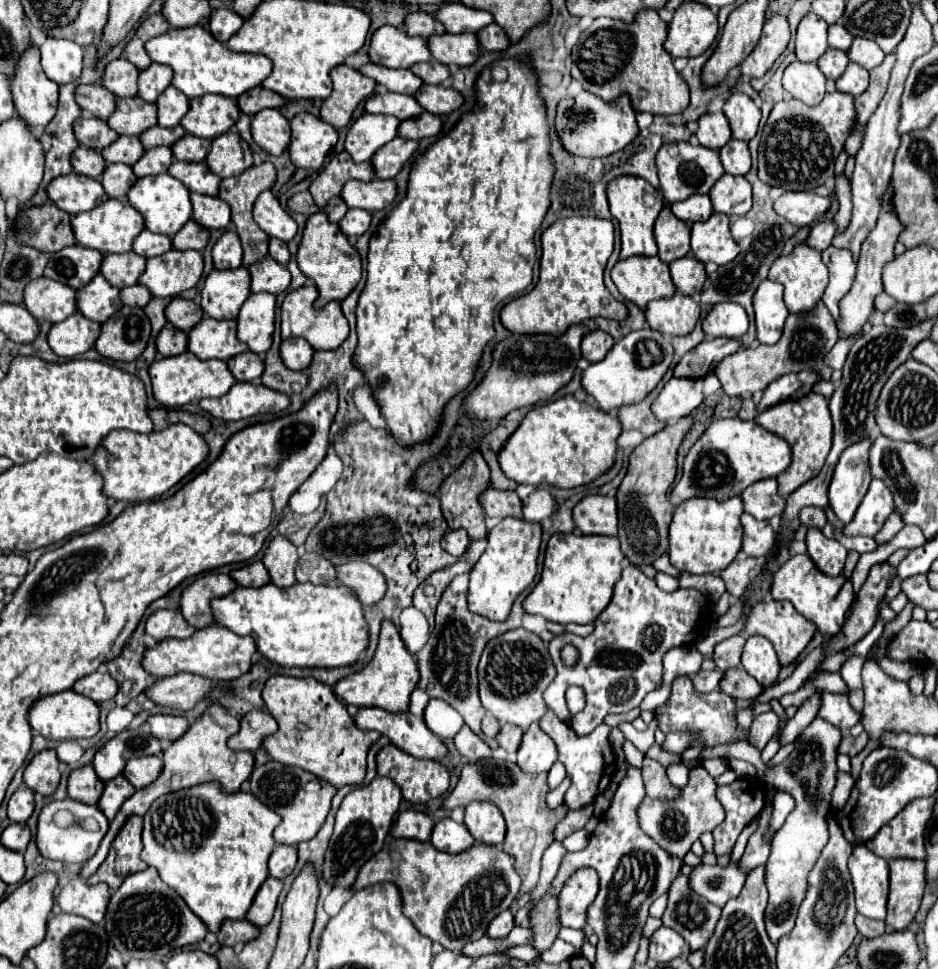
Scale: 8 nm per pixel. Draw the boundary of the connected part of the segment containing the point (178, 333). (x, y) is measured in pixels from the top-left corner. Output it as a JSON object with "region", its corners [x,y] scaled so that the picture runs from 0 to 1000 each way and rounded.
{"region":[[[176,337],[167,348],[167,362],[174,368],[193,366],[195,362],[199,362],[199,344],[187,337]]]}

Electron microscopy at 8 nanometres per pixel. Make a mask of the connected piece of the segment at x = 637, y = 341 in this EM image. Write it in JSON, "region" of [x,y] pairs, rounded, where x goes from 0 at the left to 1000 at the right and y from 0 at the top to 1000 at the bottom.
{"region":[[[683,340],[658,352],[643,373],[628,377],[622,383],[619,395],[622,401],[639,416],[639,422],[651,424],[656,420],[686,414],[703,397],[715,373],[717,373],[715,348],[705,346],[703,342],[696,340]]]}

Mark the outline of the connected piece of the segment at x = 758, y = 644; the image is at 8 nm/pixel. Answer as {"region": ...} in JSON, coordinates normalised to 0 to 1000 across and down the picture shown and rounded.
{"region":[[[807,655],[796,659],[796,664],[792,668],[790,686],[813,709],[820,709],[828,701],[830,690],[833,690],[822,662],[813,659],[813,657],[807,657]]]}

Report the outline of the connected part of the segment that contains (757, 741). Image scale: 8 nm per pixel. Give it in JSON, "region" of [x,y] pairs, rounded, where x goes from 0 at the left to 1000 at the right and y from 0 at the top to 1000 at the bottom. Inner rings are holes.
{"region":[[[820,734],[820,736],[811,736],[803,742],[803,748],[801,748],[801,763],[799,767],[805,769],[807,773],[813,773],[818,769],[818,765],[826,759],[830,750],[830,740]]]}

